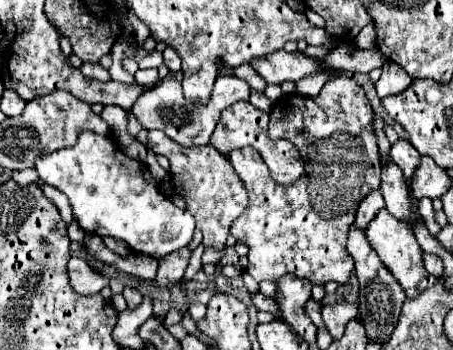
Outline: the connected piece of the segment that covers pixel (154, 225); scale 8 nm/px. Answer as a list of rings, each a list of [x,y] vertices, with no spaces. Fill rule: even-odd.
[[[83,131],[79,141],[69,149],[59,149],[49,155],[41,155],[35,161],[35,169],[43,183],[57,187],[69,197],[69,203],[73,207],[73,215],[81,229],[89,234],[99,237],[115,237],[131,247],[135,253],[149,255],[153,259],[161,259],[181,247],[187,247],[193,231],[195,231],[195,219],[187,209],[179,209],[171,199],[167,199],[151,175],[149,167],[141,161],[129,157],[125,151],[117,147],[117,143],[109,135],[99,135],[93,131]]]

